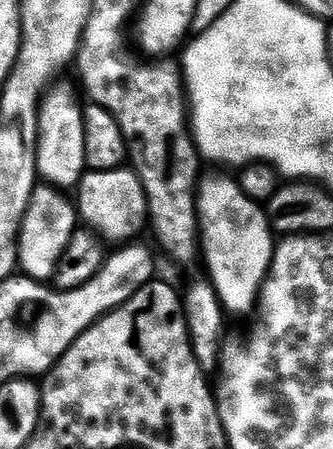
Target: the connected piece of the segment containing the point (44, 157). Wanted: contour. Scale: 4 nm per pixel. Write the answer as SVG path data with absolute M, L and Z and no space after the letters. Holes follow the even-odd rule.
M55 82L48 87L39 101L39 145L37 146L38 175L43 176L48 185L60 190L74 189L83 178L87 168L85 158L84 105L79 104L80 93L76 85ZM75 88L76 92L75 93Z

